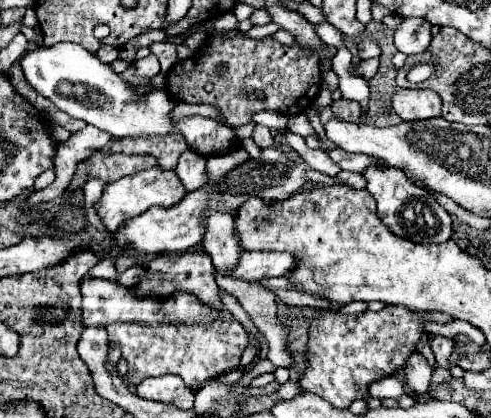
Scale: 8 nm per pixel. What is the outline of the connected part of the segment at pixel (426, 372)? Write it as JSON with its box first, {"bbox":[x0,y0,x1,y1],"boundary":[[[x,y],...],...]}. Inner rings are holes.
{"bbox":[407,352,433,394],"boundary":[[[413,352],[411,358],[407,360],[407,382],[409,382],[409,386],[413,390],[417,390],[419,394],[427,394],[431,372],[433,372],[433,368],[425,360],[425,356],[421,352]]]}

